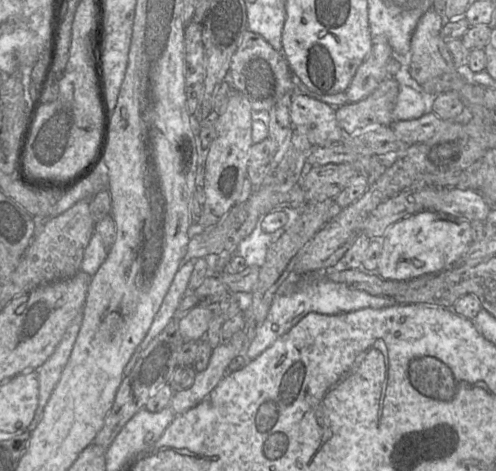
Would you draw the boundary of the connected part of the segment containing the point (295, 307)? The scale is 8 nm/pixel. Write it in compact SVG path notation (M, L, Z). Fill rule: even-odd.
M319 275L304 279L290 294L273 297L266 319L256 331L246 355L255 359L270 348L281 336L298 324L308 314L339 315L365 308L384 308L396 304L390 297L374 296L365 291L352 288L340 282L334 282Z

